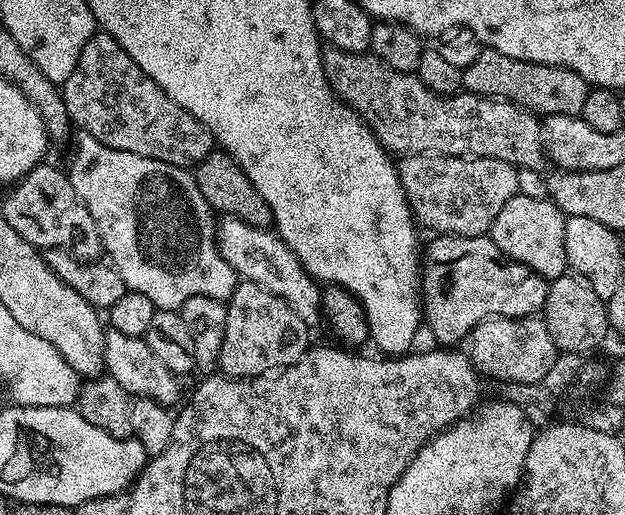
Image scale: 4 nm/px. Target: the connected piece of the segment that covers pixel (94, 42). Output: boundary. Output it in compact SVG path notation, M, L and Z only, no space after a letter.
M94 32L87 46L83 46L83 54L79 54L79 62L75 62L75 70L71 70L71 78L67 78L63 85L63 99L70 121L76 127L78 124L84 135L94 136L115 150L139 154L143 158L155 158L159 162L187 169L192 169L214 151L215 141L209 129L190 112L184 112L174 100L167 98L162 88L147 78L139 66L135 66L131 54L127 54L127 50L123 50L123 46L119 46L119 42L115 42L115 38L106 32Z

